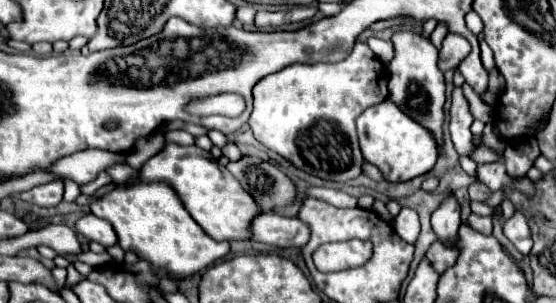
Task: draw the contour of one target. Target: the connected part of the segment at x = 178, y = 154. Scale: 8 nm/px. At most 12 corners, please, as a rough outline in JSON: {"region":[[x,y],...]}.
{"region":[[168,143],[138,181],[174,187],[216,241],[248,239],[256,203],[196,145]]}

